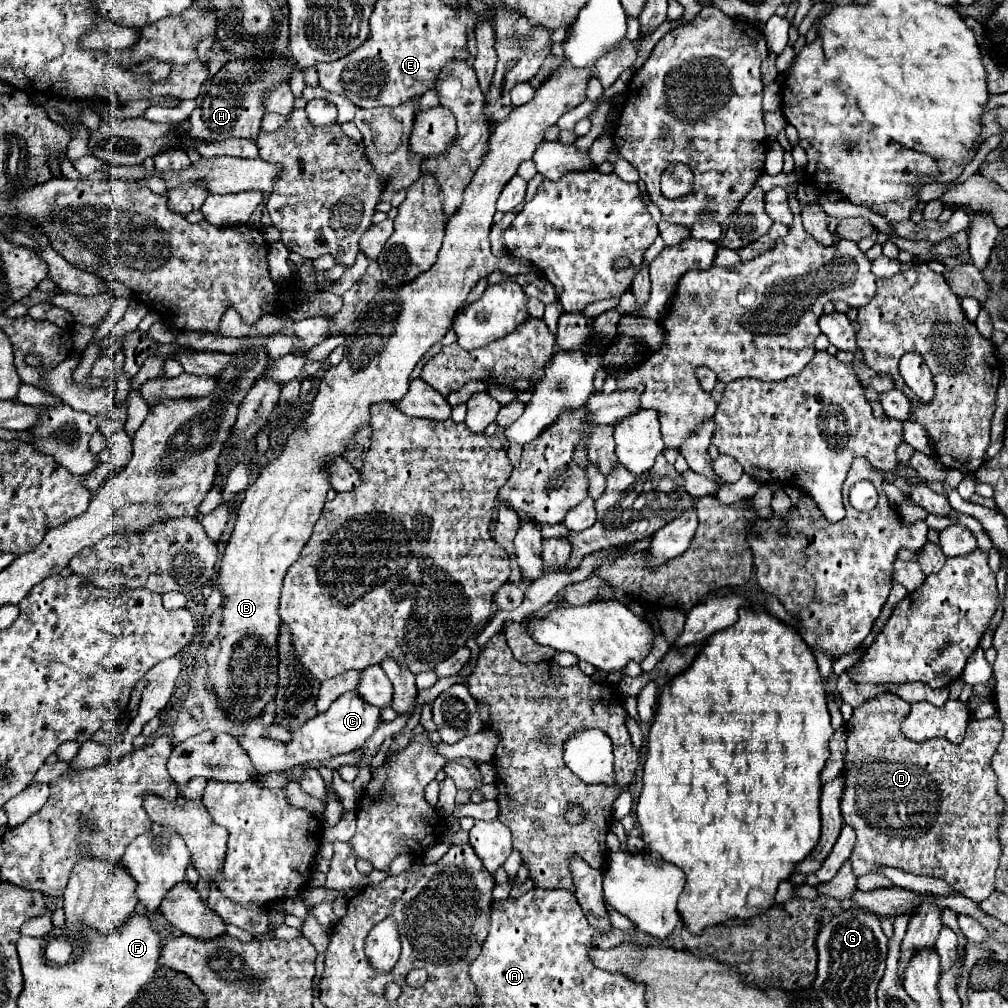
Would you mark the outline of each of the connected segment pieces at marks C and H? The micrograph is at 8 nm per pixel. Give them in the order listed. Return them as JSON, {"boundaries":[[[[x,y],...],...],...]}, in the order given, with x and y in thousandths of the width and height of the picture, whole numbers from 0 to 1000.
{"boundaries":[[[[353,686],[341,688],[335,691],[325,705],[315,707],[312,713],[304,715],[298,723],[290,725],[288,737],[278,737],[274,733],[260,733],[260,731],[238,731],[236,737],[248,751],[252,763],[256,767],[268,765],[286,765],[298,757],[319,757],[331,749],[347,747],[363,737],[363,733],[373,725],[377,715],[377,703],[365,699]]],[[[272,55],[270,59],[232,59],[208,80],[204,78],[198,94],[194,96],[194,108],[188,114],[188,136],[192,140],[222,140],[228,136],[254,138],[258,120],[264,112],[260,106],[260,92],[276,86],[290,76],[288,57]]]]}

